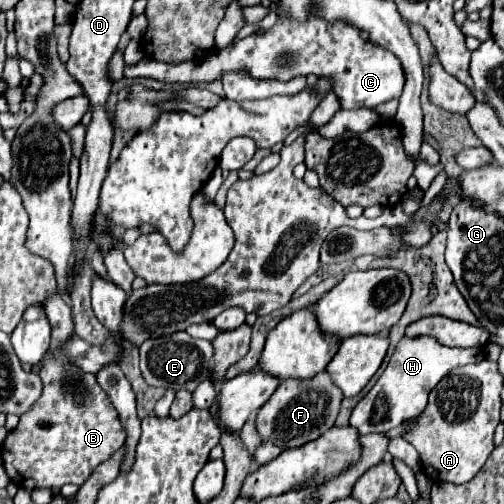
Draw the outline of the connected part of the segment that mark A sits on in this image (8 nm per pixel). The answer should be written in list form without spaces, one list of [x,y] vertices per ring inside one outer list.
[[[490,360],[452,368],[432,388],[426,410],[412,418],[412,426],[402,436],[416,448],[422,470],[432,482],[464,484],[484,466],[494,450],[492,436],[500,424],[500,390],[502,376],[496,362]]]

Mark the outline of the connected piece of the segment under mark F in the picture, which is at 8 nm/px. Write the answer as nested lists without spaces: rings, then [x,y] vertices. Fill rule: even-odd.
[[[326,372],[316,374],[308,380],[282,380],[272,398],[258,410],[256,428],[262,440],[274,440],[282,450],[304,446],[320,438],[334,426],[342,402],[342,390],[330,380]]]

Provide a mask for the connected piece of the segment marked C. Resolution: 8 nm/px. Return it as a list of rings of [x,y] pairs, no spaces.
[[[310,14],[304,22],[290,16],[280,16],[278,22],[264,34],[232,40],[226,48],[204,56],[202,62],[184,60],[172,64],[144,58],[136,66],[126,66],[124,70],[128,78],[152,78],[164,84],[214,82],[222,80],[226,72],[246,72],[258,80],[292,80],[296,76],[316,74],[320,78],[332,80],[332,92],[338,96],[340,108],[346,110],[374,108],[386,100],[398,98],[404,84],[402,66],[392,52],[386,52],[386,48],[372,40],[364,40],[360,30],[350,22],[328,22],[316,14]]]

